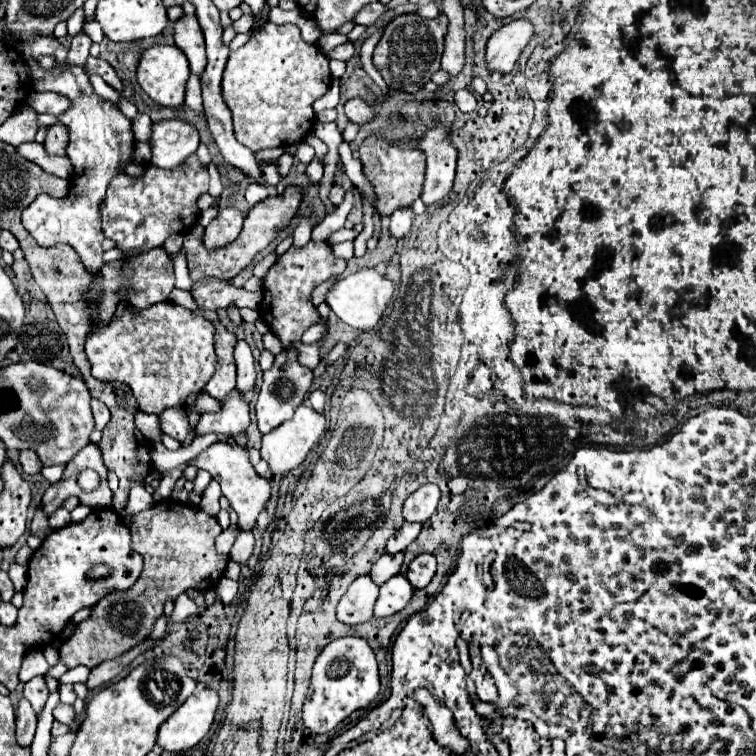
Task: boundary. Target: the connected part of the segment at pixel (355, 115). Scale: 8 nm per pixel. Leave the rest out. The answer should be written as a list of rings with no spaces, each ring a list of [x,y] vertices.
[[[351,98],[351,100],[347,100],[347,102],[345,102],[345,114],[347,114],[347,118],[349,118],[351,122],[355,122],[355,124],[367,122],[367,120],[371,120],[371,118],[375,116],[373,108],[371,108],[365,100],[361,100],[361,98]]]

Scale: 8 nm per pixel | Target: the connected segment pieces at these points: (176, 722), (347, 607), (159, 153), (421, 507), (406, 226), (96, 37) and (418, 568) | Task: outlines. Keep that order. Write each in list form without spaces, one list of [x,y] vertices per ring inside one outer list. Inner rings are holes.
[[[213,688],[191,694],[181,708],[161,724],[157,744],[169,752],[181,752],[195,746],[211,730],[217,706],[219,694]]]
[[[367,574],[357,576],[337,604],[337,618],[349,626],[367,622],[373,616],[377,594],[379,586]]]
[[[165,120],[153,124],[151,164],[163,170],[179,168],[199,146],[197,130],[183,120]]]
[[[423,484],[417,488],[403,506],[403,518],[407,522],[427,522],[429,516],[435,512],[439,502],[439,486],[437,484]]]
[[[407,206],[407,208],[397,208],[393,214],[391,214],[391,236],[395,238],[403,238],[409,230],[411,230],[411,222],[415,218],[415,212],[413,212],[413,206]]]
[[[86,21],[83,25],[83,29],[94,43],[101,43],[104,35],[101,26],[97,21]]]
[[[419,554],[407,570],[407,580],[413,588],[425,588],[435,574],[435,556],[433,554]]]

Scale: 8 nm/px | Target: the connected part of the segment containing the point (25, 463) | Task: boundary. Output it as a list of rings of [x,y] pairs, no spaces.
[[[23,450],[21,452],[21,468],[27,472],[27,474],[37,474],[41,472],[41,460],[39,456],[33,452],[33,450]]]

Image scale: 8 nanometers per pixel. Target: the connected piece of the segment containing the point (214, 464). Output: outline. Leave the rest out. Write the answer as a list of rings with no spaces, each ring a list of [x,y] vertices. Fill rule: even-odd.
[[[215,442],[211,444],[207,450],[203,450],[197,458],[193,458],[193,462],[189,462],[189,466],[195,468],[203,468],[207,470],[215,480],[219,480],[221,484],[221,492],[223,496],[229,500],[231,508],[237,512],[239,516],[239,528],[243,532],[253,530],[257,516],[261,514],[261,510],[265,510],[269,496],[271,496],[271,486],[265,478],[261,478],[255,468],[249,462],[249,454],[247,448],[241,446],[229,446],[227,442]]]

